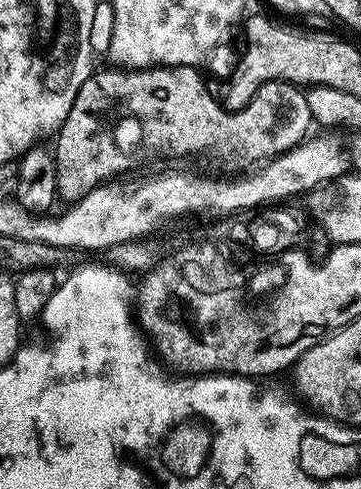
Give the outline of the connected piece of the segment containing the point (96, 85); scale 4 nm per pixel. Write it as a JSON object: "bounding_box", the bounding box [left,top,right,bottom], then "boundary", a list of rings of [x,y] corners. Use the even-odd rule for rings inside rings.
{"bounding_box":[53,65,313,202],"boundary":[[[164,65],[153,69],[128,69],[126,67],[110,67],[111,69],[100,68],[92,73],[89,79],[85,79],[85,83],[81,83],[81,91],[77,91],[77,99],[73,99],[73,107],[69,107],[69,115],[65,119],[65,123],[60,127],[57,136],[54,138],[55,145],[53,149],[56,154],[61,155],[61,184],[58,187],[58,196],[60,198],[67,197],[71,193],[70,200],[72,202],[80,201],[85,195],[89,195],[89,191],[93,191],[96,187],[95,181],[89,181],[89,171],[87,164],[91,157],[95,157],[95,177],[103,177],[108,182],[118,178],[120,175],[127,175],[130,169],[135,169],[138,165],[143,165],[146,161],[179,161],[182,157],[208,157],[215,165],[220,165],[224,169],[224,174],[235,175],[240,171],[250,170],[252,167],[262,166],[271,160],[272,157],[278,157],[280,153],[287,153],[295,145],[305,140],[312,132],[313,122],[311,112],[309,111],[309,103],[307,102],[306,92],[302,88],[296,87],[286,81],[270,81],[265,83],[255,92],[254,99],[243,109],[233,109],[228,111],[222,104],[215,102],[215,97],[209,90],[205,89],[205,85],[199,78],[200,70],[195,67],[184,67],[182,65]],[[95,137],[99,137],[99,141],[103,141],[103,145],[115,145],[115,149],[107,149],[107,153],[103,153],[103,149],[99,149],[99,153],[95,153],[95,149],[90,149],[91,145],[95,145]]]}

